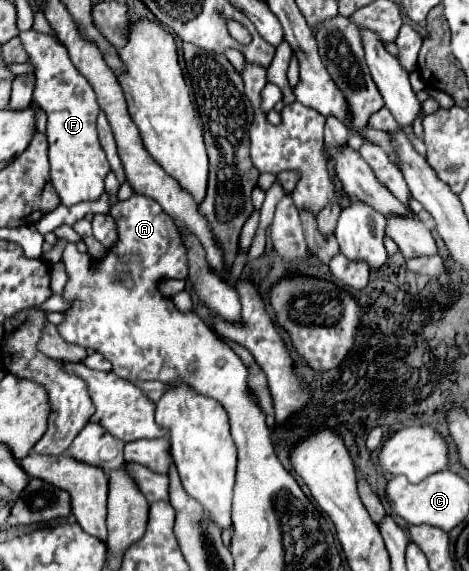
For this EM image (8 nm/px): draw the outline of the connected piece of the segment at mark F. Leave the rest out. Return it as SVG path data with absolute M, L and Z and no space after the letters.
M36 30L20 32L20 40L30 54L30 62L36 66L34 102L48 114L48 160L52 186L60 194L64 206L78 202L92 202L104 194L104 178L110 172L106 154L98 142L96 116L100 112L92 86L74 68L68 50L52 36Z

